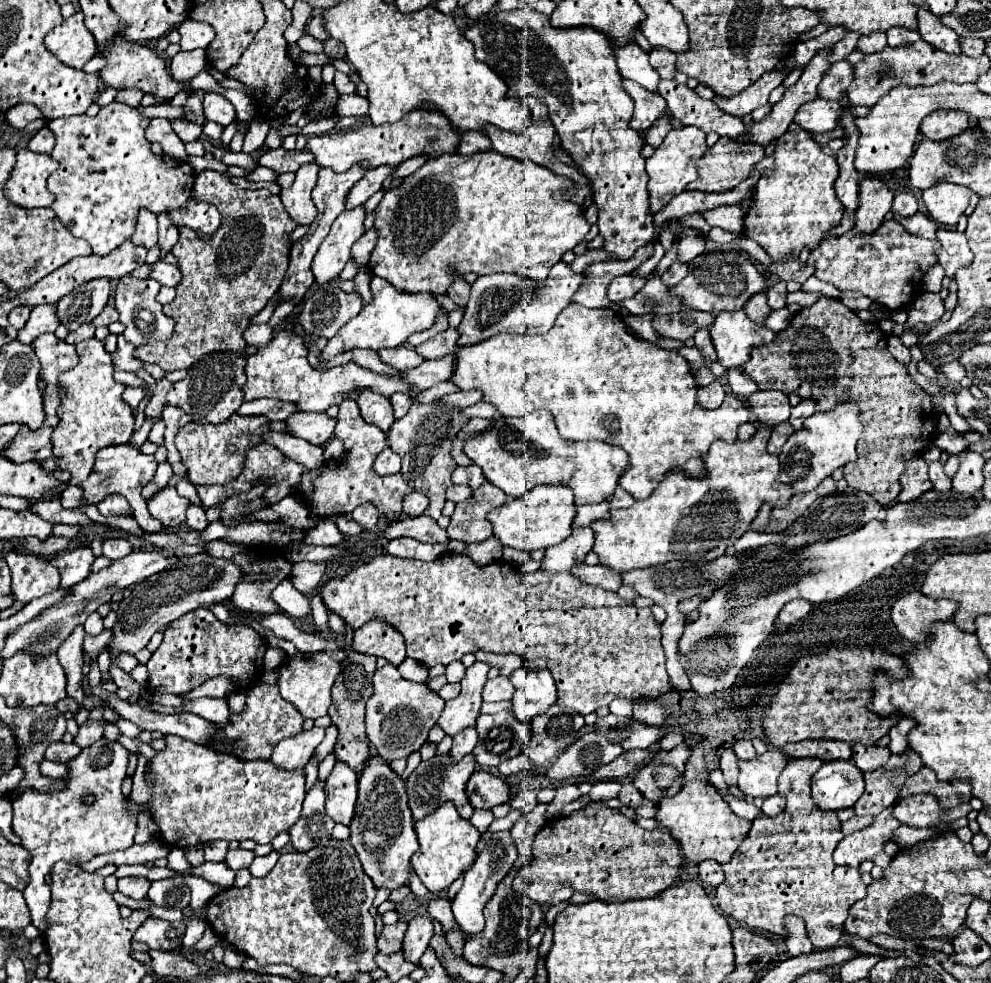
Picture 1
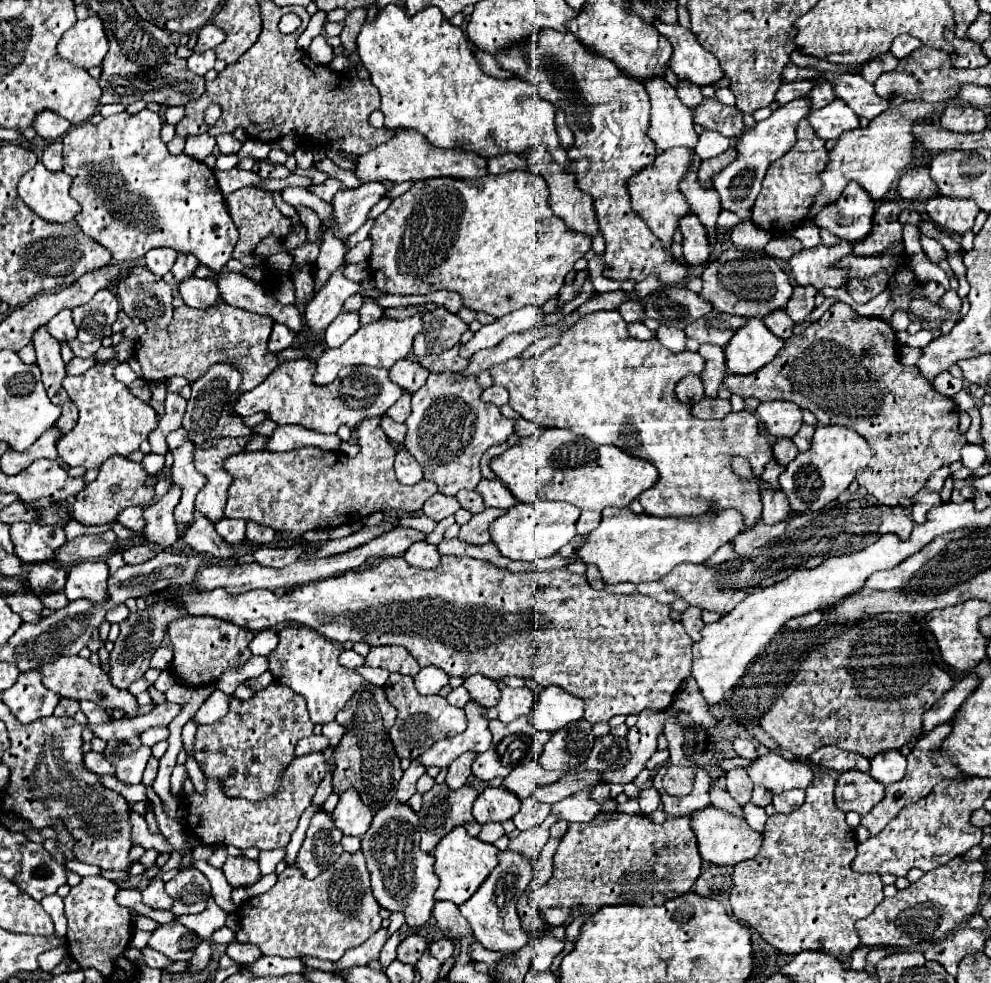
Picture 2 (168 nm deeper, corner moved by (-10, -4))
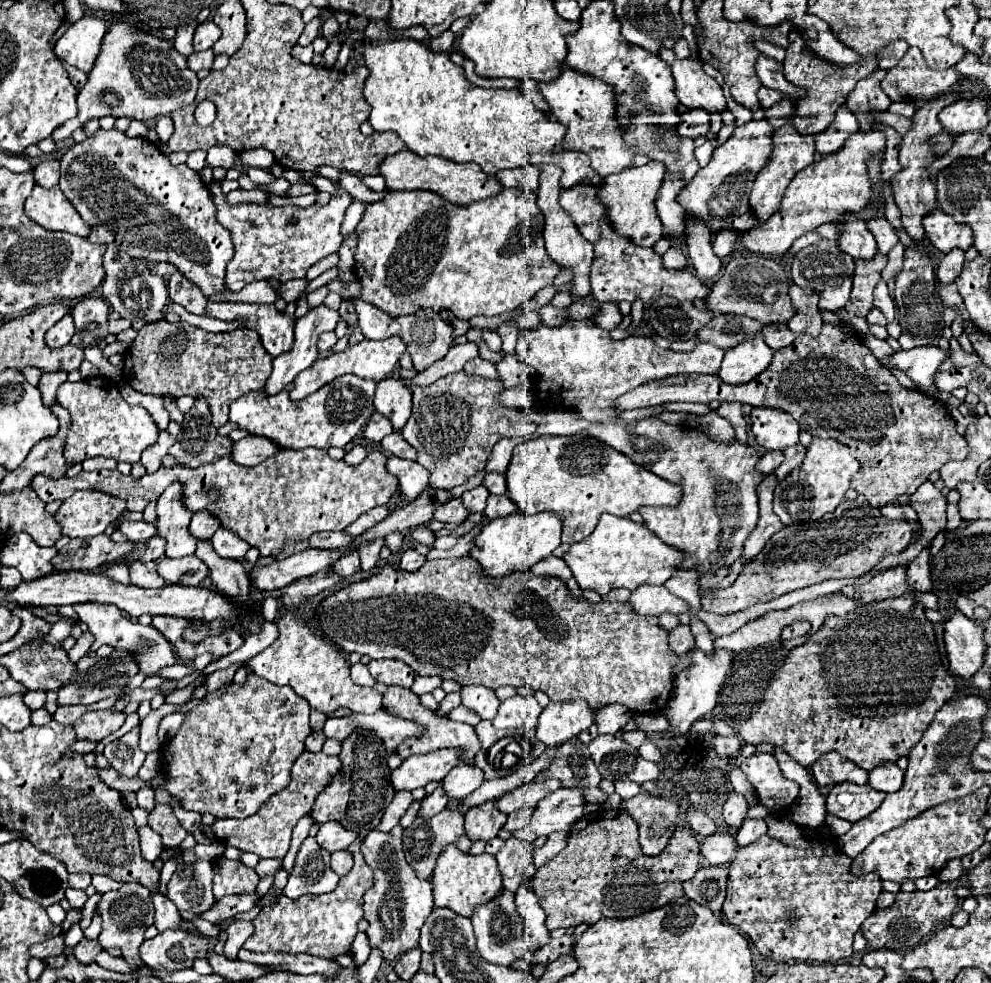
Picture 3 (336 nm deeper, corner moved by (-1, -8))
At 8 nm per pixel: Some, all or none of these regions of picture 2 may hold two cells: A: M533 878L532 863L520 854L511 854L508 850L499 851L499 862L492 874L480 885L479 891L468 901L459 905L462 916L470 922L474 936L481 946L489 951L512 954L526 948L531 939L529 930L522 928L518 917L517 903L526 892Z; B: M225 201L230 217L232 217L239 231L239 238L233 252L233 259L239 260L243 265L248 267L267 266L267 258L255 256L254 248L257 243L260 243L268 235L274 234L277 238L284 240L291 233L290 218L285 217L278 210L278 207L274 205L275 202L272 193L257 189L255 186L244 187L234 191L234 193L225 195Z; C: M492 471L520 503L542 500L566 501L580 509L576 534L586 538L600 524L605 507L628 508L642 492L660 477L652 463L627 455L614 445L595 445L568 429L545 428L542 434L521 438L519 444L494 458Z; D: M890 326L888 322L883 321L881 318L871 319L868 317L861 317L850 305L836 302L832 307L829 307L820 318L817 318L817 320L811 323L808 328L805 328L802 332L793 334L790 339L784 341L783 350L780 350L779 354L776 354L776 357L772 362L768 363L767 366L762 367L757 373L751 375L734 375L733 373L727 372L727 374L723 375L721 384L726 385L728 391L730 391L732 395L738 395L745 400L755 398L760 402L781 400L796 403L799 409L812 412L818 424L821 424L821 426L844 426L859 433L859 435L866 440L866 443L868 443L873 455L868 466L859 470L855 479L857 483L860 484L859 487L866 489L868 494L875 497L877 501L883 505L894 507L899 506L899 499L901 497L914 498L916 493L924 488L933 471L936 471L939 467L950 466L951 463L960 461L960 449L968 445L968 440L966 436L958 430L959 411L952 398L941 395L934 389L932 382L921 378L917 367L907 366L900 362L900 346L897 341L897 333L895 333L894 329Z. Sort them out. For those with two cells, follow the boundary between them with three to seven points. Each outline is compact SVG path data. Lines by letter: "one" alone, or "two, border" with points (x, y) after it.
A: one
B: one
C: one
D: one

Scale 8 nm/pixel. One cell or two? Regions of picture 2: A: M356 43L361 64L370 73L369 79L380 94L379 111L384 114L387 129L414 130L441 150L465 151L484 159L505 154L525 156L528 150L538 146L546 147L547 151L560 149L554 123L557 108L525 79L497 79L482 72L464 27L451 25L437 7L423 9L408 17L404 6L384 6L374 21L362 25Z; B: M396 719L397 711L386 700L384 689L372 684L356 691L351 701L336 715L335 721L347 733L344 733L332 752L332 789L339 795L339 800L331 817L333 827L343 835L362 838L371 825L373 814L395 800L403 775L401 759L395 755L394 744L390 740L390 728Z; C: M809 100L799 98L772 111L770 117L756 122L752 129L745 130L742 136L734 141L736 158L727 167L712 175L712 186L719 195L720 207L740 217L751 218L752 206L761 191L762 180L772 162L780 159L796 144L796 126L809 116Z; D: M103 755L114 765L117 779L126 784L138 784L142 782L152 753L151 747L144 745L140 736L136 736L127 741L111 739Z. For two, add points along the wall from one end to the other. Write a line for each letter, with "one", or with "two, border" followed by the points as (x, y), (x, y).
A: one
B: two, border (339, 795), (348, 789), (353, 789), (372, 814)
C: one
D: one

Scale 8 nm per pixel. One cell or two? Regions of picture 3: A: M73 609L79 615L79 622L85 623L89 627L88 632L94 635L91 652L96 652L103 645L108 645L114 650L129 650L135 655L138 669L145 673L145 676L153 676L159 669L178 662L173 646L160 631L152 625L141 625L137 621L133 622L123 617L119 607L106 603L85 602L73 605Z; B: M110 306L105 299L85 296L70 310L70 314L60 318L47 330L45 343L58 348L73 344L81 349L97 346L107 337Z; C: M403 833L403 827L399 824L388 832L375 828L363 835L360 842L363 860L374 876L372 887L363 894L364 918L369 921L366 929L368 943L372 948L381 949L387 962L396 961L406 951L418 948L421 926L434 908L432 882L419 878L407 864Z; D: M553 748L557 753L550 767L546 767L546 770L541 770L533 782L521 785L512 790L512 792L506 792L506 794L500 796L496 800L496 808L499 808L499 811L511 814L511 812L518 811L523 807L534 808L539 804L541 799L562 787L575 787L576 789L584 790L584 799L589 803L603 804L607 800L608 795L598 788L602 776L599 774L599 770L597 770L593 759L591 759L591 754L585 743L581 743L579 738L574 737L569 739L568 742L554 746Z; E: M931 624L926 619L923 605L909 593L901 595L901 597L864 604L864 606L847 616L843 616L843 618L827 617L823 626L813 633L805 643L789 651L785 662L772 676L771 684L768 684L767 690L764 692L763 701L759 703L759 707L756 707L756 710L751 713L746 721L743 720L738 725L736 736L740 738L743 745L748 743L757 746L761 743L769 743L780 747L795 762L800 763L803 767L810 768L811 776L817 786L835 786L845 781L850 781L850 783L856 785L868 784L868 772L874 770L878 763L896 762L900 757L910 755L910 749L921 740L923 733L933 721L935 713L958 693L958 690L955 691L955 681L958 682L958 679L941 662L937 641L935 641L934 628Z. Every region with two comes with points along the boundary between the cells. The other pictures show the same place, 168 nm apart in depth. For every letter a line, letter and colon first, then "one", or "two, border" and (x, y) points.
A: one
B: two, border (70, 313), (73, 321), (73, 333), (69, 341), (70, 343)
C: one
D: two, border (535, 780), (541, 781), (553, 777), (560, 787)
E: two, border (810, 767), (823, 752), (835, 751), (868, 771)

